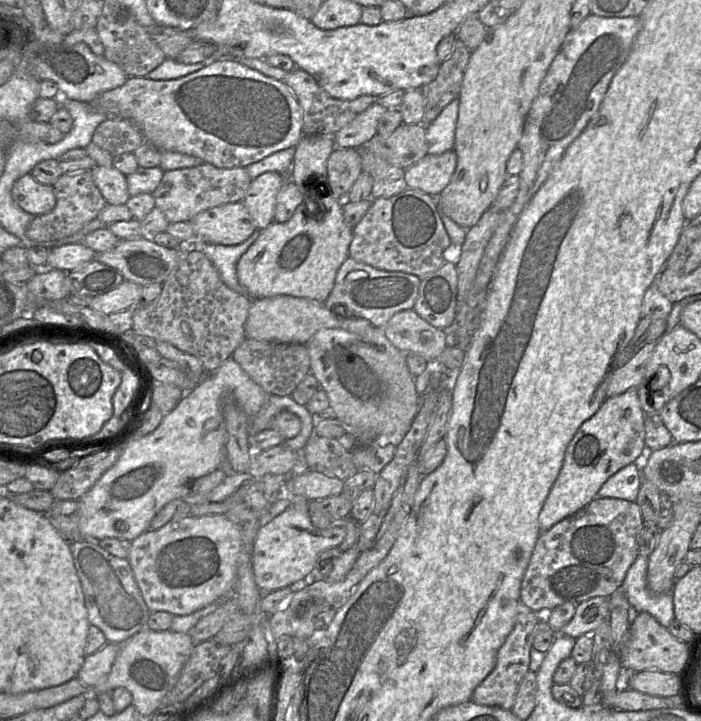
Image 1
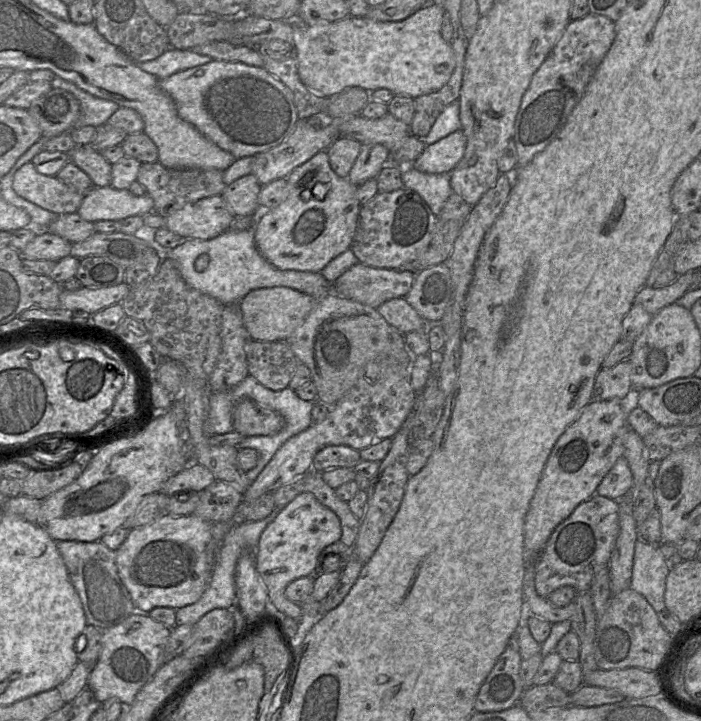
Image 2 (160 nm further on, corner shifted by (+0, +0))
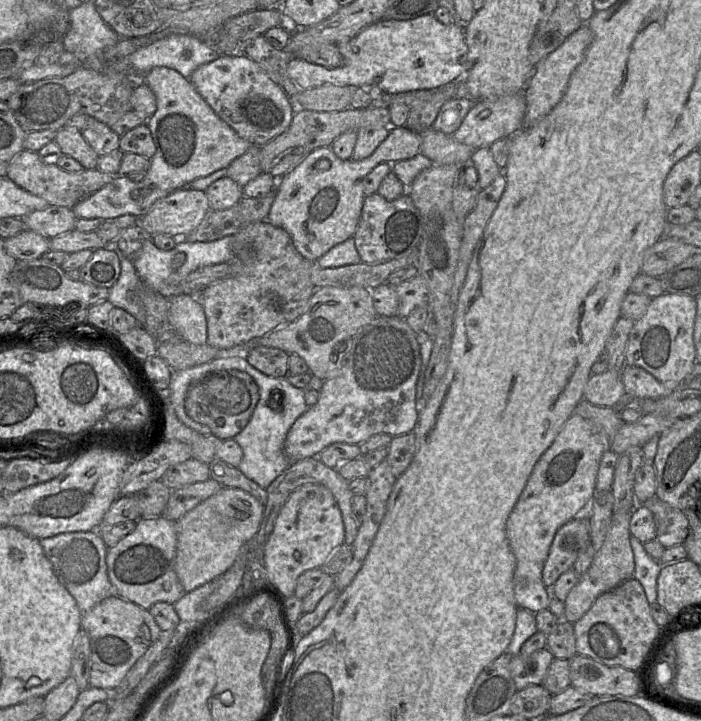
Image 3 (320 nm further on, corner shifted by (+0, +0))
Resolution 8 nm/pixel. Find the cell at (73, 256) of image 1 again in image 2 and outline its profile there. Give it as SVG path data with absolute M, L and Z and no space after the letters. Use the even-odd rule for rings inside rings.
M50 232L37 233L32 241L19 252L21 258L58 262L71 255L72 244Z

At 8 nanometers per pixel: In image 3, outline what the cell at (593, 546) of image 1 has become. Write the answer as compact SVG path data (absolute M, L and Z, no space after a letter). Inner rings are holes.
M575 517L557 530L542 571L548 588L553 588L561 574L573 567L580 549L589 542L589 518Z

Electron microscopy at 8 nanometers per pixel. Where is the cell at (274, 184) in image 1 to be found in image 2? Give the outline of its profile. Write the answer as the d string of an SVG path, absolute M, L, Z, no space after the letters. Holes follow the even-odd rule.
M249 174L227 185L221 196L234 216L257 216L258 222L262 211L258 202L261 187L256 176Z

